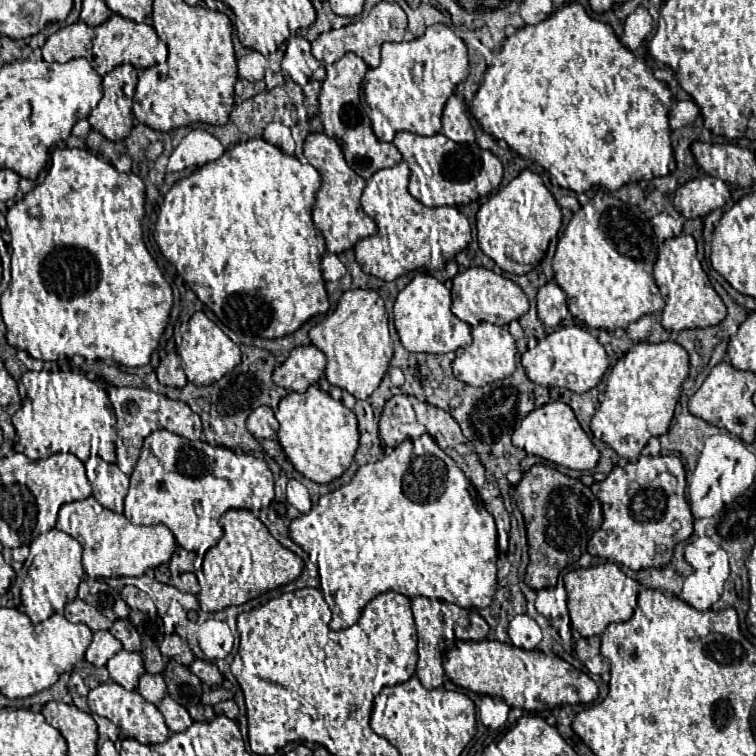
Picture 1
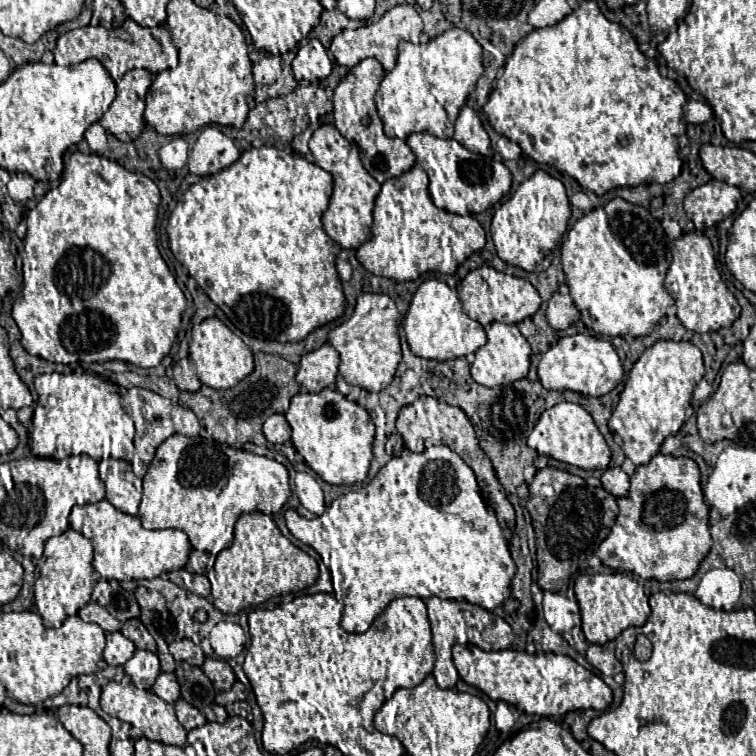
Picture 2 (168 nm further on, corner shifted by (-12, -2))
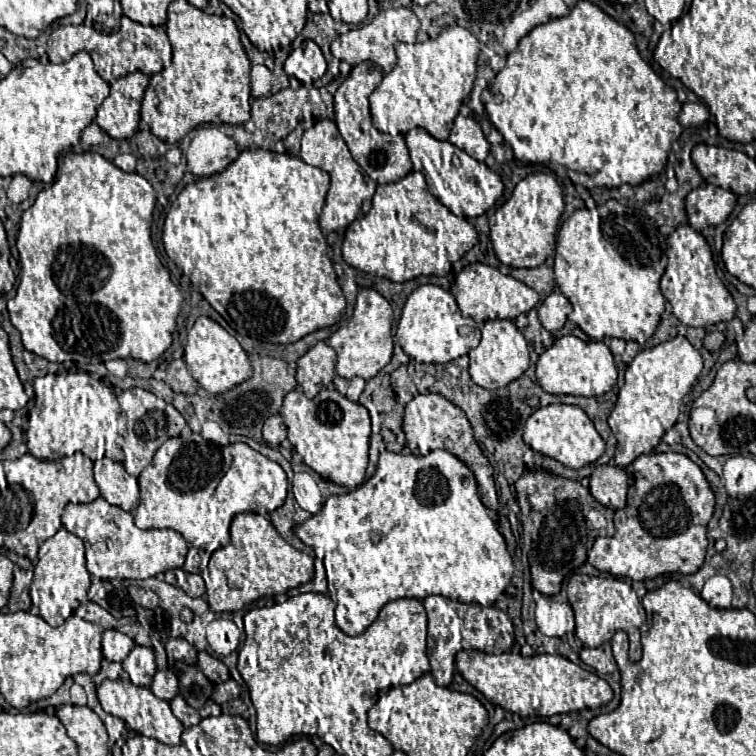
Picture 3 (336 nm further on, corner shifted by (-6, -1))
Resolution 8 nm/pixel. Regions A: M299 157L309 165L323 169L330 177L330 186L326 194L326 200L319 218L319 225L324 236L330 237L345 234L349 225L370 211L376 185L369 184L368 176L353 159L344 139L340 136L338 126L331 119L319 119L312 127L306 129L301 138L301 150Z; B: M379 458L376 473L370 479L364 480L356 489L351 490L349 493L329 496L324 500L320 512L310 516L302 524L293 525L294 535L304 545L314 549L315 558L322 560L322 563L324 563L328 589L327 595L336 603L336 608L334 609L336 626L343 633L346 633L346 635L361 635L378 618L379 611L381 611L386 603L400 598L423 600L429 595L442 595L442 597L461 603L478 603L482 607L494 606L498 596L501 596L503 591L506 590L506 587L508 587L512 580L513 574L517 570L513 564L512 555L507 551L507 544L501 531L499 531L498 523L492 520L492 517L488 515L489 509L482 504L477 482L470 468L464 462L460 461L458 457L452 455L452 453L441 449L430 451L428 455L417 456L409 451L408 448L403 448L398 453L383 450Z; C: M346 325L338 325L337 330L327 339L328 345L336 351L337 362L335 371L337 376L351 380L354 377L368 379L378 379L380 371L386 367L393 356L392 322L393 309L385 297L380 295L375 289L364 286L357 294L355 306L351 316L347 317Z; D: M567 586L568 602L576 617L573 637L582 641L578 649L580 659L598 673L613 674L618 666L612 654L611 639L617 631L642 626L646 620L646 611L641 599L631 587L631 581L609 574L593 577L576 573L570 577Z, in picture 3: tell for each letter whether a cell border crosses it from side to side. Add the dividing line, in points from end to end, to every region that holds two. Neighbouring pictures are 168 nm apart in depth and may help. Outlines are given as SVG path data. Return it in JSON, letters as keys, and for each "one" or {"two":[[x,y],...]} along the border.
{"A":"one","B":"one","C":"one","D":{"two":[[610,642],[606,641],[595,647],[580,647]]}}

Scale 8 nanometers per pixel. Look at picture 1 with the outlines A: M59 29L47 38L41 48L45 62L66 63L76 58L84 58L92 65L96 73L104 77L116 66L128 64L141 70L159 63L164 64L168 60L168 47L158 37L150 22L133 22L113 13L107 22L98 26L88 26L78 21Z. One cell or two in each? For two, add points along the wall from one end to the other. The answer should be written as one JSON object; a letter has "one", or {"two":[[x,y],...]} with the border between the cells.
{"A":"one"}

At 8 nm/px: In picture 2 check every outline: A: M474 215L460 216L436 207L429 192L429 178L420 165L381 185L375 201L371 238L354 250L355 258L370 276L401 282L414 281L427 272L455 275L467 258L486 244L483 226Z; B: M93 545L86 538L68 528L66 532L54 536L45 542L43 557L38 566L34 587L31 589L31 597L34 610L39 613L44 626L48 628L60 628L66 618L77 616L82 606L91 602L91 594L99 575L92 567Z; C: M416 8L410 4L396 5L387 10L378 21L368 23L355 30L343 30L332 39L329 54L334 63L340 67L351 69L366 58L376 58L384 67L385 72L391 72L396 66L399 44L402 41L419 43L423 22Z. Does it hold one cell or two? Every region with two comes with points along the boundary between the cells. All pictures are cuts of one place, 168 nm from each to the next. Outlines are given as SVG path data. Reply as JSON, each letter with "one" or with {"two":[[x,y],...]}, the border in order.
{"A":"one","B":"one","C":"one"}

